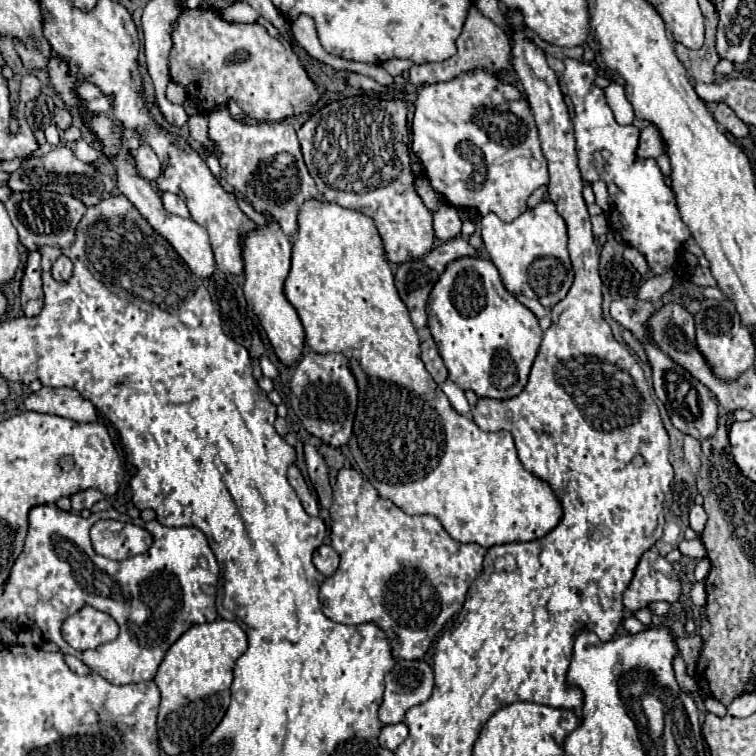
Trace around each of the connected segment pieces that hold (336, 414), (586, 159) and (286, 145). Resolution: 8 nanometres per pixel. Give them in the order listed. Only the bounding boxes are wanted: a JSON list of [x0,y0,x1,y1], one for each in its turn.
[[290,350,358,446],[562,58,690,276],[208,110,320,236]]

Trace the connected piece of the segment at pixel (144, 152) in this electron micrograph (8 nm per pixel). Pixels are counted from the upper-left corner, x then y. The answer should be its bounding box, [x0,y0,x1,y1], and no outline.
[132,146,162,182]

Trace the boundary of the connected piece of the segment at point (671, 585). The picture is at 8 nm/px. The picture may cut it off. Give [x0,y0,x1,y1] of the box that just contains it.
[624,550,680,612]

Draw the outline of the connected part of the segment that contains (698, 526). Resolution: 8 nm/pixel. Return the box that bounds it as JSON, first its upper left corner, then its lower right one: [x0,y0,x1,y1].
[690,504,706,536]

